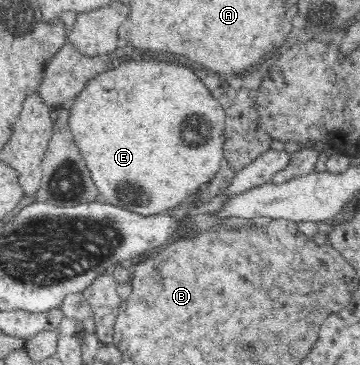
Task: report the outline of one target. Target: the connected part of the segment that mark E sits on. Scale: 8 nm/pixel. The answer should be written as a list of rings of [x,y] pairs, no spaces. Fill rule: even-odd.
[[[131,60],[111,72],[99,73],[81,90],[81,94],[69,103],[69,128],[105,203],[121,208],[127,206],[127,202],[117,200],[117,190],[123,182],[135,182],[141,188],[149,190],[163,180],[171,182],[181,176],[185,178],[185,196],[198,192],[203,185],[203,176],[197,176],[195,166],[199,166],[197,162],[199,158],[203,158],[205,148],[185,146],[179,126],[183,126],[183,118],[193,114],[195,108],[203,106],[201,100],[211,100],[211,91],[201,84],[201,80],[189,68],[151,60]]]

